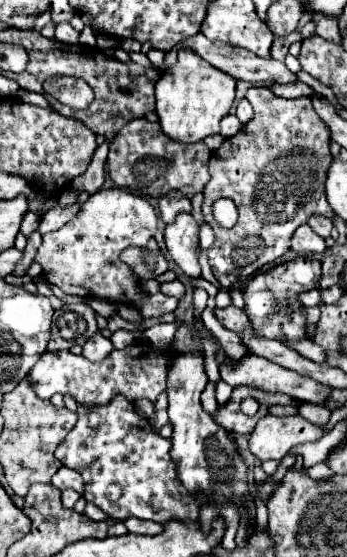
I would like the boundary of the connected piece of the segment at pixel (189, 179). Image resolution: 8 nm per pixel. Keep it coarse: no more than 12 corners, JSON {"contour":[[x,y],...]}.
{"contour":[[128,122],[110,142],[116,186],[192,198],[210,180],[204,142]]}

